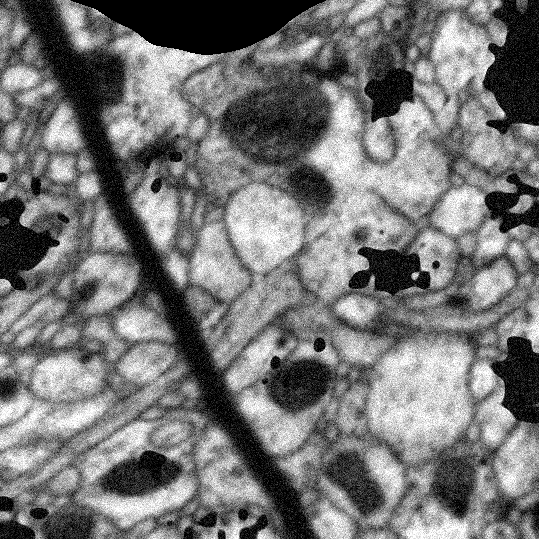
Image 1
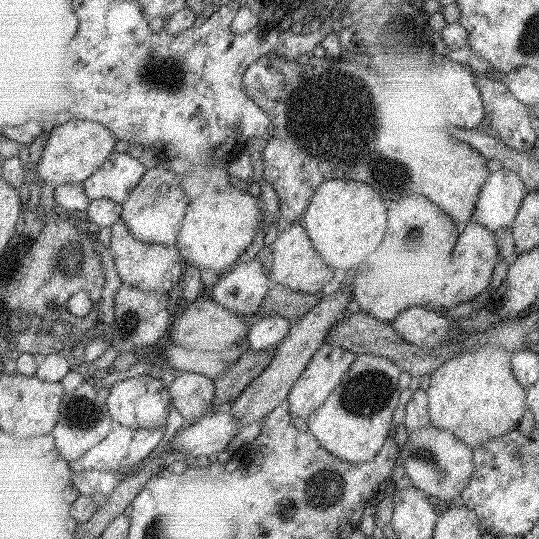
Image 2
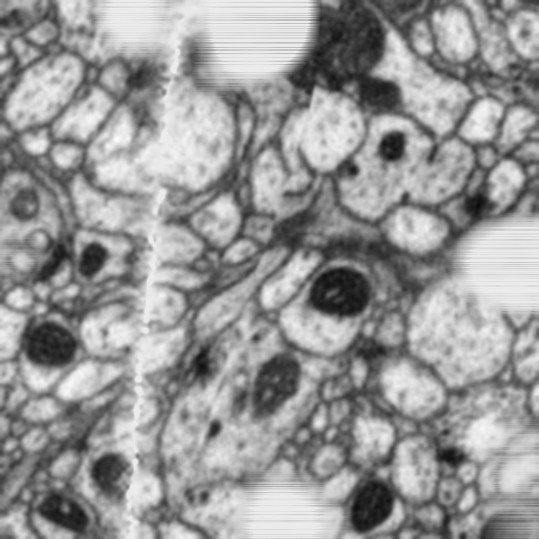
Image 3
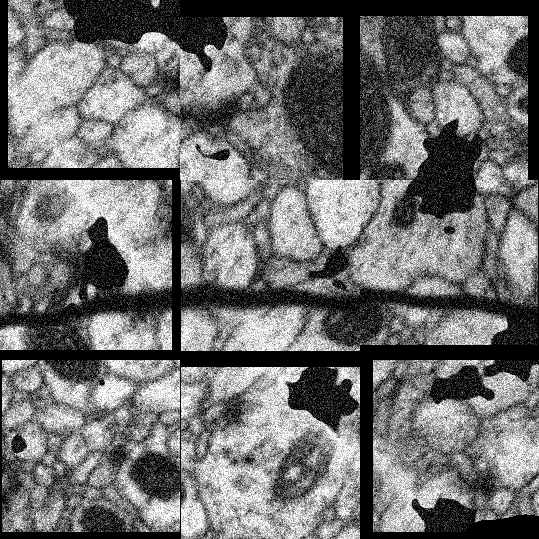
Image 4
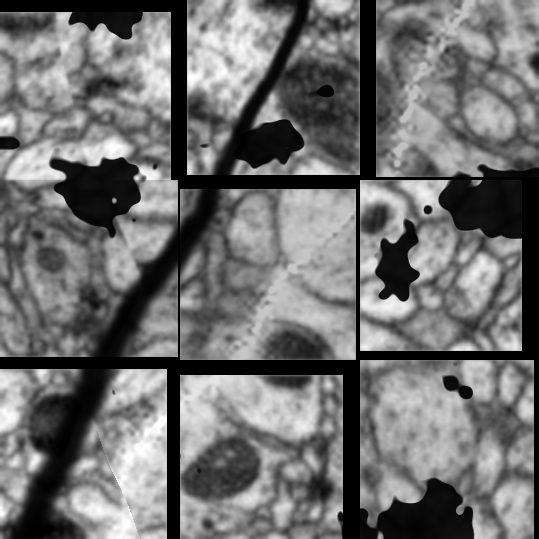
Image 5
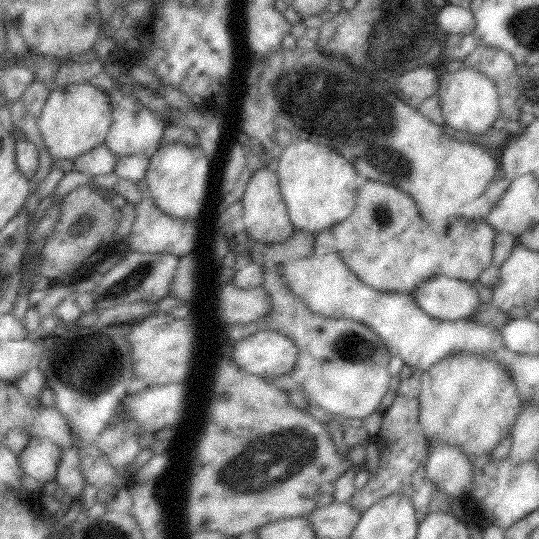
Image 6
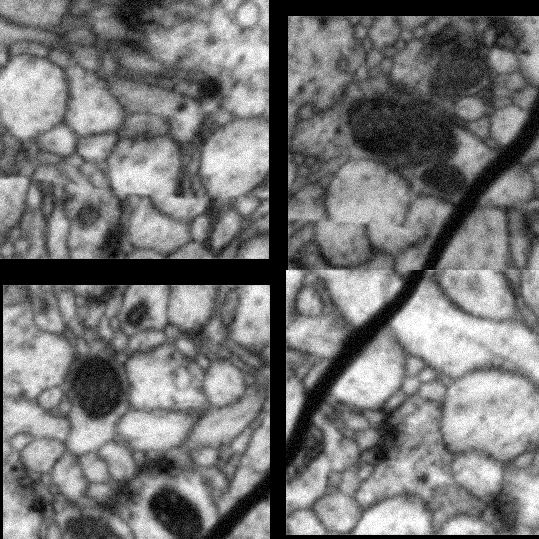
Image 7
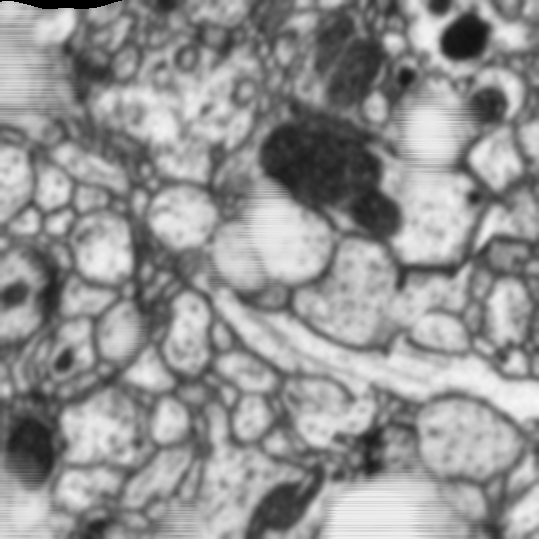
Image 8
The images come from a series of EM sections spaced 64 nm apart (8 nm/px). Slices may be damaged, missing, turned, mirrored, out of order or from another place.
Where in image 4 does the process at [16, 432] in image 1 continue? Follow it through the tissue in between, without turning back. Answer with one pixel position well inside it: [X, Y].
[117, 390]

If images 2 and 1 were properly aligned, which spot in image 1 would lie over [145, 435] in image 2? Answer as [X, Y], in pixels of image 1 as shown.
[78, 412]

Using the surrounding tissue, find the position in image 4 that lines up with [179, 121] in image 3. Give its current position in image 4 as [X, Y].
[188, 160]

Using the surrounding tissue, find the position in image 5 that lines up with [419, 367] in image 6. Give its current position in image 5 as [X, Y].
[364, 380]

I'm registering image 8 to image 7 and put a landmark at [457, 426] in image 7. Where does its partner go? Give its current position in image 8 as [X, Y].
[432, 446]

